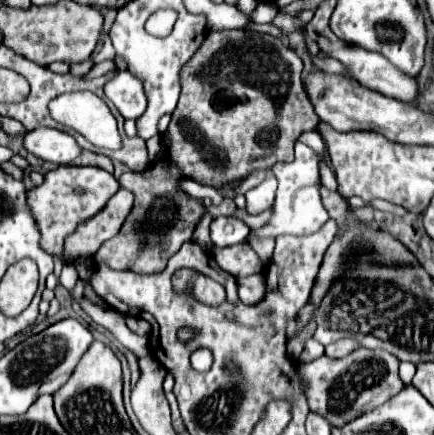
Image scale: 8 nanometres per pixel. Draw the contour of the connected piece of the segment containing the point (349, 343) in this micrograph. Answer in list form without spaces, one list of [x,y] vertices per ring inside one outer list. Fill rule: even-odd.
[[[344,338],[344,340],[338,340],[334,344],[328,344],[324,348],[324,354],[332,356],[332,358],[342,358],[342,356],[350,354],[354,348],[358,348],[358,342],[354,338]]]

